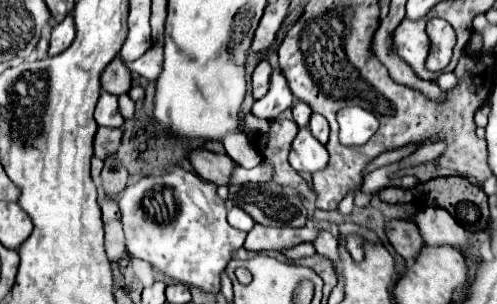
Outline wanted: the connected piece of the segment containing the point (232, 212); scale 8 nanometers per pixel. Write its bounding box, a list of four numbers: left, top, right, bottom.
[228,206,254,232]

